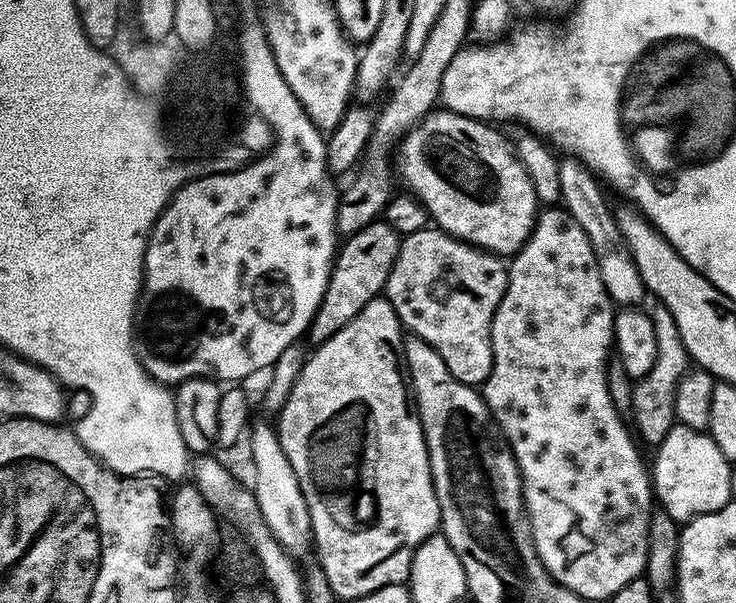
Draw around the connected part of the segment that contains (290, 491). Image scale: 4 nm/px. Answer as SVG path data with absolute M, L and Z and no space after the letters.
M255 419L248 431L250 456L254 468L252 489L258 502L262 516L266 519L271 533L288 552L294 556L304 553L311 547L312 523L310 522L309 507L306 506L305 495L302 494L290 460L282 450L279 433L264 420Z

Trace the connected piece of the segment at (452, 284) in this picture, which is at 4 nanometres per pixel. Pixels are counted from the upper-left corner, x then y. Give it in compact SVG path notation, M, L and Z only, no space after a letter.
M429 226L401 239L398 258L390 270L386 298L394 306L401 325L428 343L458 382L480 386L492 369L492 319L507 285L508 264L495 252L485 252L440 228Z

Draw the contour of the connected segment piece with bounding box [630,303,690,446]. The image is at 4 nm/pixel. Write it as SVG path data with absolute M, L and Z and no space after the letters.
M657 303L655 307L656 309L651 309L650 315L656 331L658 354L650 374L635 381L632 389L632 411L630 413L630 419L636 423L635 435L641 441L644 439L646 443L652 444L651 446L659 446L666 438L668 431L674 426L676 419L674 394L678 390L678 382L690 368L689 354L684 348L682 338L678 334L678 326L674 322L670 310L666 310L666 306L662 303Z

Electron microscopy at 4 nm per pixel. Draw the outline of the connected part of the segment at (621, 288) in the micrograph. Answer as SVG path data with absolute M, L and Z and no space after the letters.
M575 158L560 160L560 185L562 186L560 198L563 207L567 208L568 215L574 218L574 222L578 222L582 230L586 230L586 236L594 246L602 282L606 286L609 298L616 306L636 306L641 303L639 300L646 296L646 289L638 274L638 266L620 233L613 205L608 205L599 183L601 184L601 181L584 161Z

